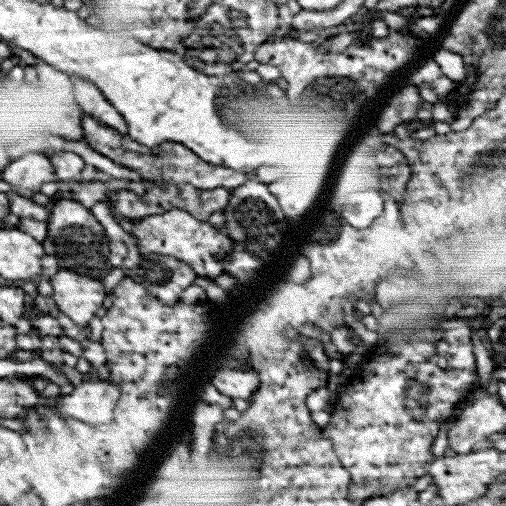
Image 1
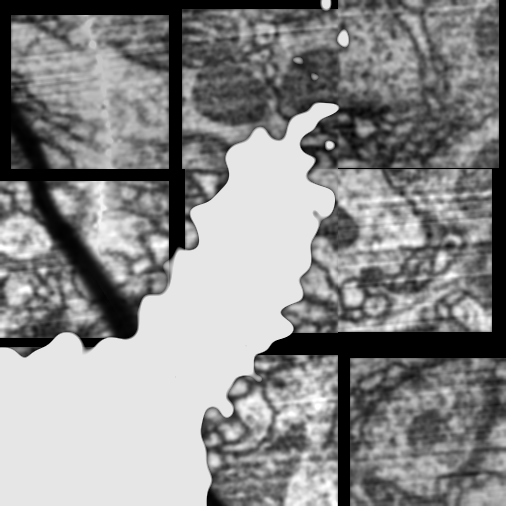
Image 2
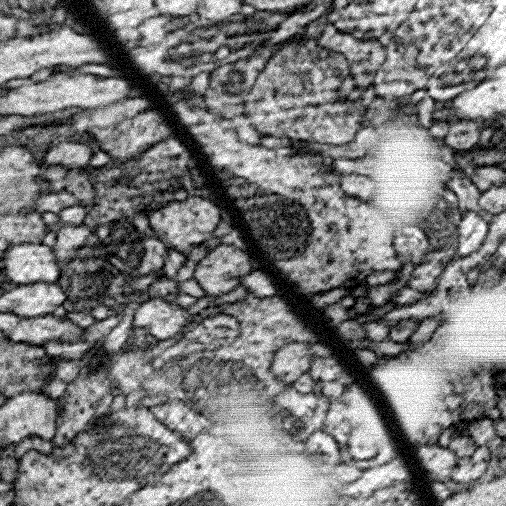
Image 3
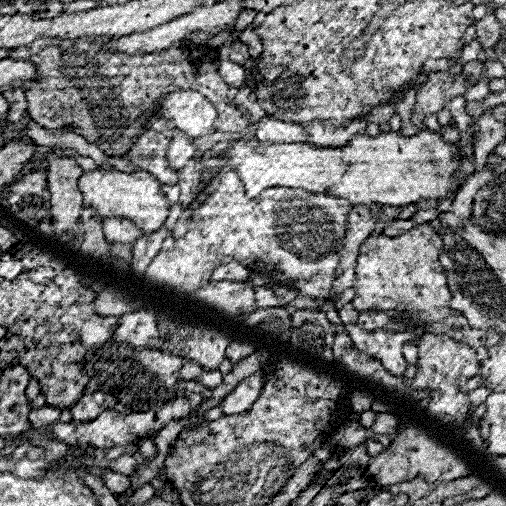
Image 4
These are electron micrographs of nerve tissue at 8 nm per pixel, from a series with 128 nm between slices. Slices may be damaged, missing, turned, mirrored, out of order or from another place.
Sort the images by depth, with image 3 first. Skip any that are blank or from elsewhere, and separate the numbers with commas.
3, 1, 2, 4

